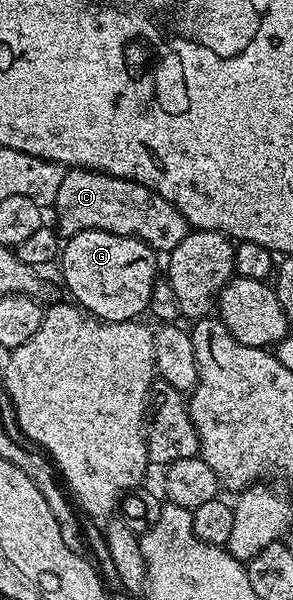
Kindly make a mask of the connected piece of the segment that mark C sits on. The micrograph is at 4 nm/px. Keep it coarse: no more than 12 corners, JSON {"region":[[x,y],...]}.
{"region":[[64,171],[60,237],[136,236],[159,254],[187,237],[173,202],[135,180]]}

